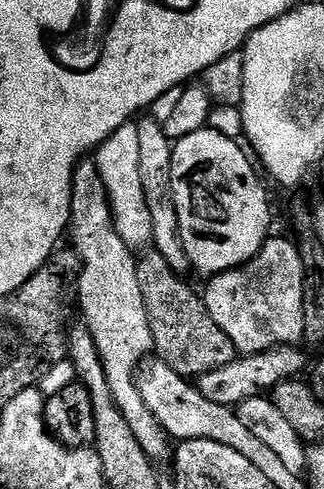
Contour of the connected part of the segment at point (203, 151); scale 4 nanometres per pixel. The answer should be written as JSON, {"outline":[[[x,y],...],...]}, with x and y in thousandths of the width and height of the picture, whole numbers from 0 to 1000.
{"outline":[[[657,258],[577,274],[534,294],[528,380],[546,431],[546,472],[580,546],[599,548],[614,562],[633,564],[630,569],[654,569],[682,556],[759,540],[815,503],[833,481],[830,401],[781,346],[784,329],[772,327],[713,280],[667,270]]]}

